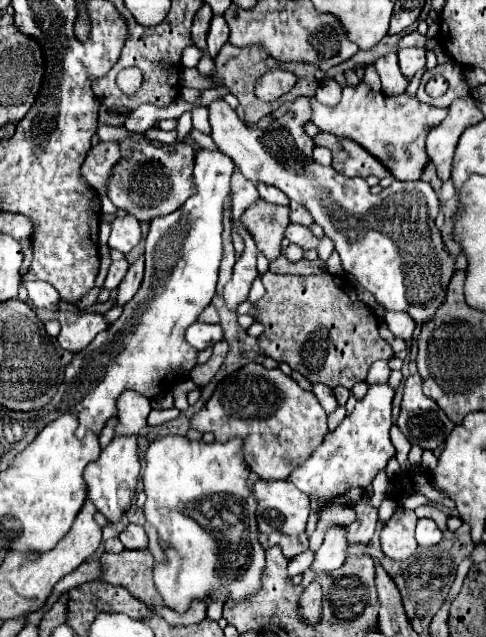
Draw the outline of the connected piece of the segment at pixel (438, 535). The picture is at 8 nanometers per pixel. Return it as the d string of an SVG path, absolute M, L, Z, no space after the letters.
M422 518L416 526L416 541L420 546L436 546L442 540L442 532L434 520Z

